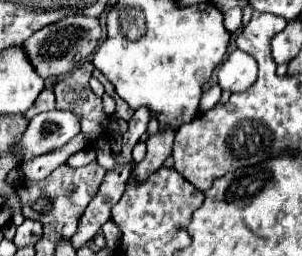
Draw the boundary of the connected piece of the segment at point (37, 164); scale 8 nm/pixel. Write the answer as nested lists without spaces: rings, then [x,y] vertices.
[[[78,134],[68,144],[64,144],[60,150],[52,150],[52,154],[42,154],[40,158],[32,158],[32,162],[24,162],[22,170],[24,170],[26,180],[44,180],[54,168],[64,164],[68,156],[84,148],[88,148],[88,142],[84,142],[84,134]]]

